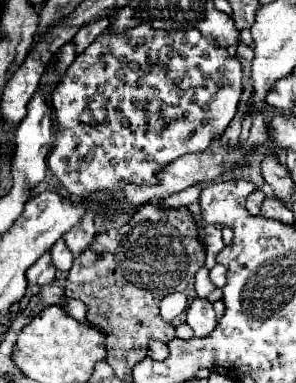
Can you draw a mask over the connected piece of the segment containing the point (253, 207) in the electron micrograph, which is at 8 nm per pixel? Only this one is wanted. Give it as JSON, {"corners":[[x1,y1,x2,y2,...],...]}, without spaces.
{"corners":[[257,189,255,193,251,193,251,195,247,197,247,201,245,201,245,209,247,209,251,215,259,215,259,207,261,207,263,199,265,199,265,193]]}

